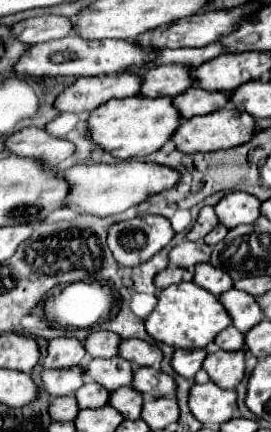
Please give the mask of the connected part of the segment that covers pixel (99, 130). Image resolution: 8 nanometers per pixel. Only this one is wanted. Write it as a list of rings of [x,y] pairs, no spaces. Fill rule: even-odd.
[[[126,97],[126,99],[112,99],[92,111],[88,121],[88,133],[94,143],[110,151],[118,159],[134,159],[150,155],[162,149],[168,141],[172,141],[172,133],[180,127],[180,111],[172,105],[174,99],[170,97]]]

